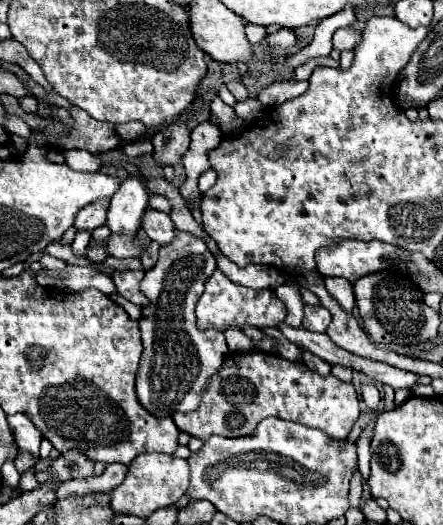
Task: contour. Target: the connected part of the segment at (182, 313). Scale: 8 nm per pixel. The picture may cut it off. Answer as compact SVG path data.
M176 230L176 240L160 248L160 258L156 266L150 268L140 282L140 292L148 296L150 304L142 308L142 316L138 320L144 352L136 376L136 398L140 398L140 404L156 418L172 416L176 410L194 412L200 406L200 396L204 388L208 388L208 380L218 372L220 364L224 364L224 356L230 354L224 334L220 334L218 330L200 332L194 316L194 306L200 294L204 292L204 282L212 276L214 270L216 270L216 260L212 252L206 248L204 240L196 238L194 234Z

